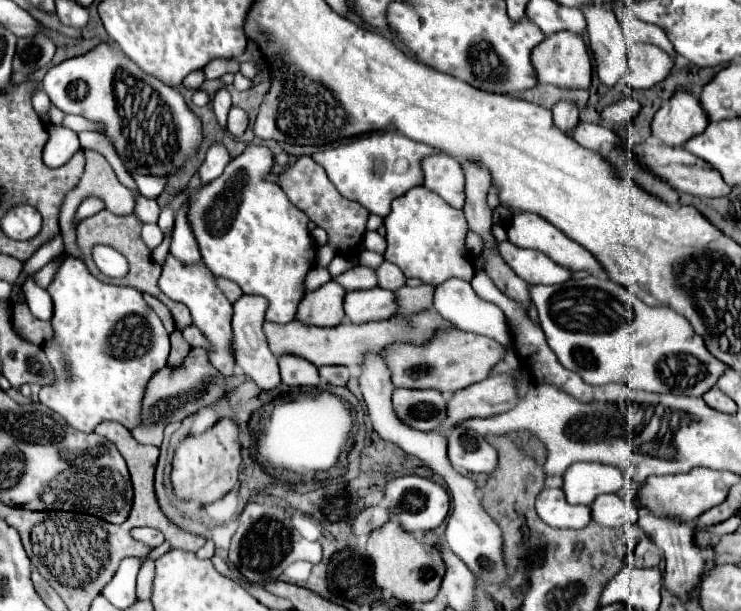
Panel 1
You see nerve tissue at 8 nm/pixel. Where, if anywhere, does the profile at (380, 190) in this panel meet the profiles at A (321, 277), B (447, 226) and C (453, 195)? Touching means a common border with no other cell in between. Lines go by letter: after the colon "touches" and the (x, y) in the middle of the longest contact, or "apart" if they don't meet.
A: apart
B: touches (398, 197)
C: touches (421, 165)

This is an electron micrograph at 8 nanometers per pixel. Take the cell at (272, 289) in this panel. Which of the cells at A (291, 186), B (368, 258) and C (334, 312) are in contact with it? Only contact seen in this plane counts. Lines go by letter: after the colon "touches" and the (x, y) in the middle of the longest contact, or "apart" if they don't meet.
A: touches (294, 204)
B: apart
C: touches (299, 303)

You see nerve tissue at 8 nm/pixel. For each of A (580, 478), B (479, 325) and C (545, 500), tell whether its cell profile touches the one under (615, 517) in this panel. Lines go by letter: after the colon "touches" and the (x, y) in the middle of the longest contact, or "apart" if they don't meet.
A: touches (600, 494)
B: apart
C: touches (591, 512)

